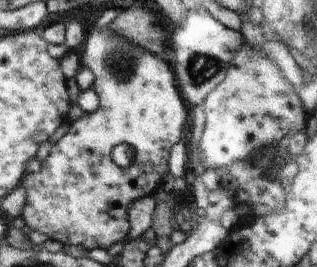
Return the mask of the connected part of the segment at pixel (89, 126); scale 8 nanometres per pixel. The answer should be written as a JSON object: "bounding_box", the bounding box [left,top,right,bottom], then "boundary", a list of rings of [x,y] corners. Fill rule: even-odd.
{"bounding_box":[20,26,188,250],"boundary":[[[108,26],[87,32],[80,64],[88,66],[94,74],[92,86],[98,92],[100,106],[94,114],[81,116],[70,130],[66,130],[66,136],[52,145],[49,156],[41,162],[40,172],[24,176],[21,186],[26,188],[27,201],[20,216],[32,231],[42,232],[62,244],[78,244],[85,250],[107,250],[117,242],[127,242],[131,229],[128,208],[135,200],[152,194],[162,182],[162,176],[168,170],[168,152],[180,140],[188,112],[176,90],[170,66],[148,50],[111,31]],[[122,142],[128,144],[133,154],[132,162],[124,168],[116,165],[110,157],[114,146]]]}

